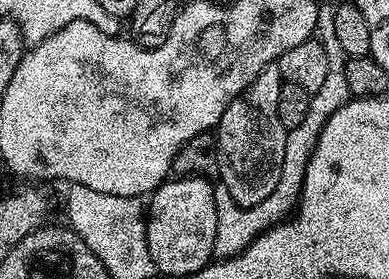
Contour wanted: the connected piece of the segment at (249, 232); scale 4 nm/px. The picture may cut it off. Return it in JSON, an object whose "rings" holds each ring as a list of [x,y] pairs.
{"rings":[[[317,16],[317,29],[323,26],[323,35],[318,37],[319,42],[325,48],[325,56],[329,56],[329,76],[321,83],[321,88],[311,95],[309,100],[309,112],[305,112],[305,120],[297,124],[297,128],[287,131],[285,140],[285,160],[281,164],[281,180],[277,180],[277,188],[261,200],[261,204],[252,206],[238,206],[229,196],[229,188],[222,184],[215,186],[215,203],[217,204],[217,236],[213,236],[213,255],[216,259],[232,258],[234,254],[240,254],[263,231],[269,227],[284,221],[294,211],[299,200],[299,189],[303,186],[303,173],[307,167],[307,158],[311,150],[317,144],[321,128],[327,122],[327,118],[337,108],[341,108],[352,97],[349,92],[349,83],[345,81],[345,64],[348,57],[337,40],[335,29],[331,30],[331,22],[327,18]]]}

